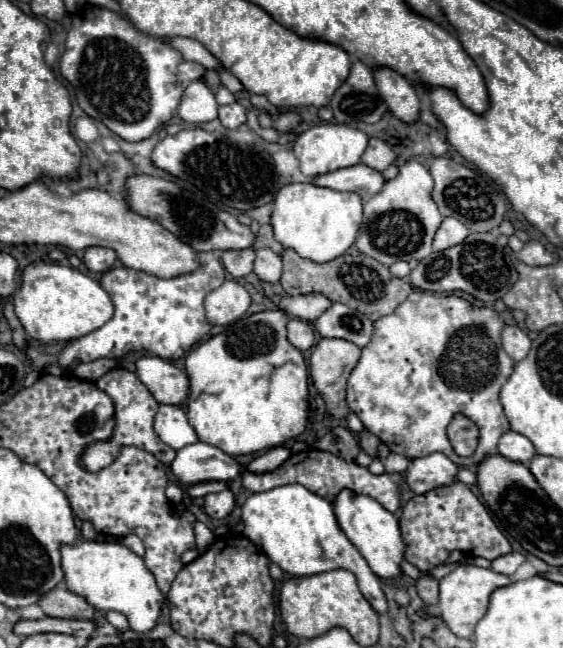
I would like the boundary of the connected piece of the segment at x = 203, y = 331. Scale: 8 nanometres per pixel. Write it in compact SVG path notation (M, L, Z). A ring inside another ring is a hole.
M198 253L198 269L186 275L160 279L136 269L114 267L100 279L102 289L114 303L112 319L100 329L72 339L60 351L60 365L68 369L74 361L90 363L96 359L120 359L130 351L148 351L168 361L176 361L192 349L194 343L204 339L212 325L204 315L204 297L226 281L226 271L214 253Z

